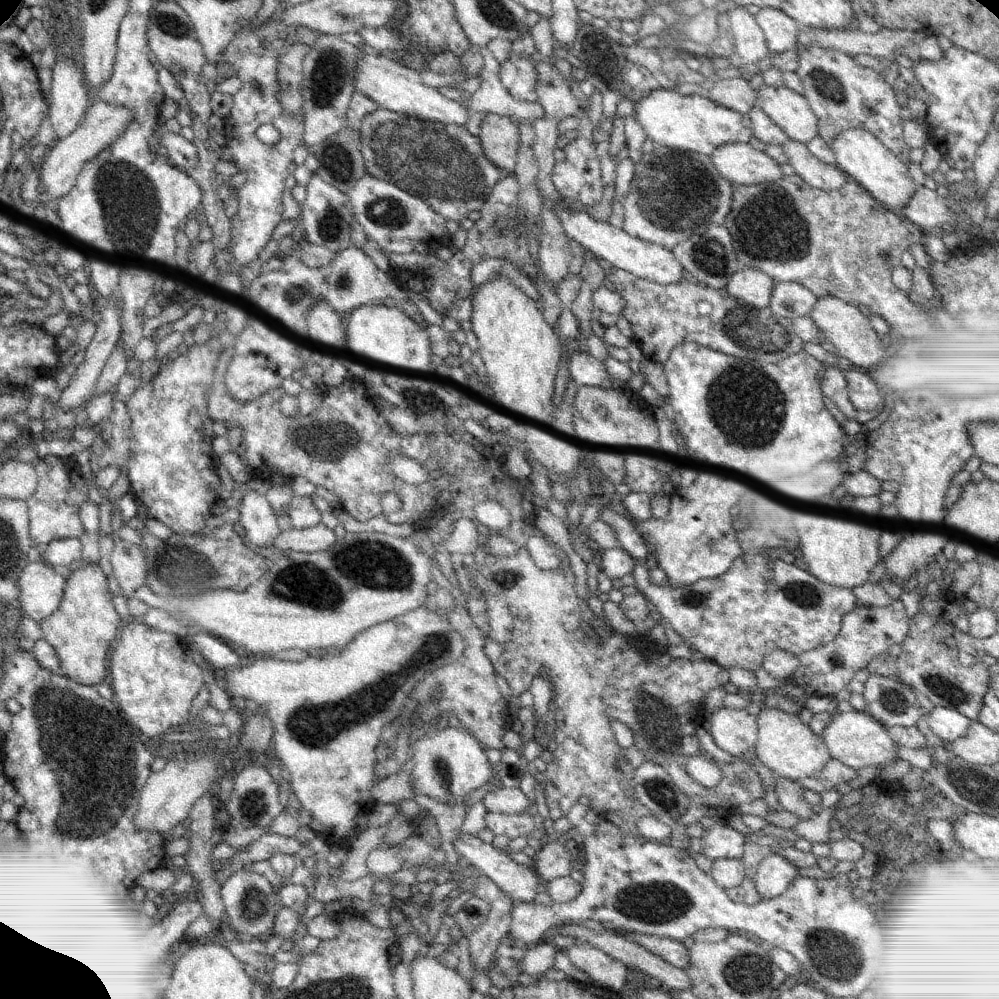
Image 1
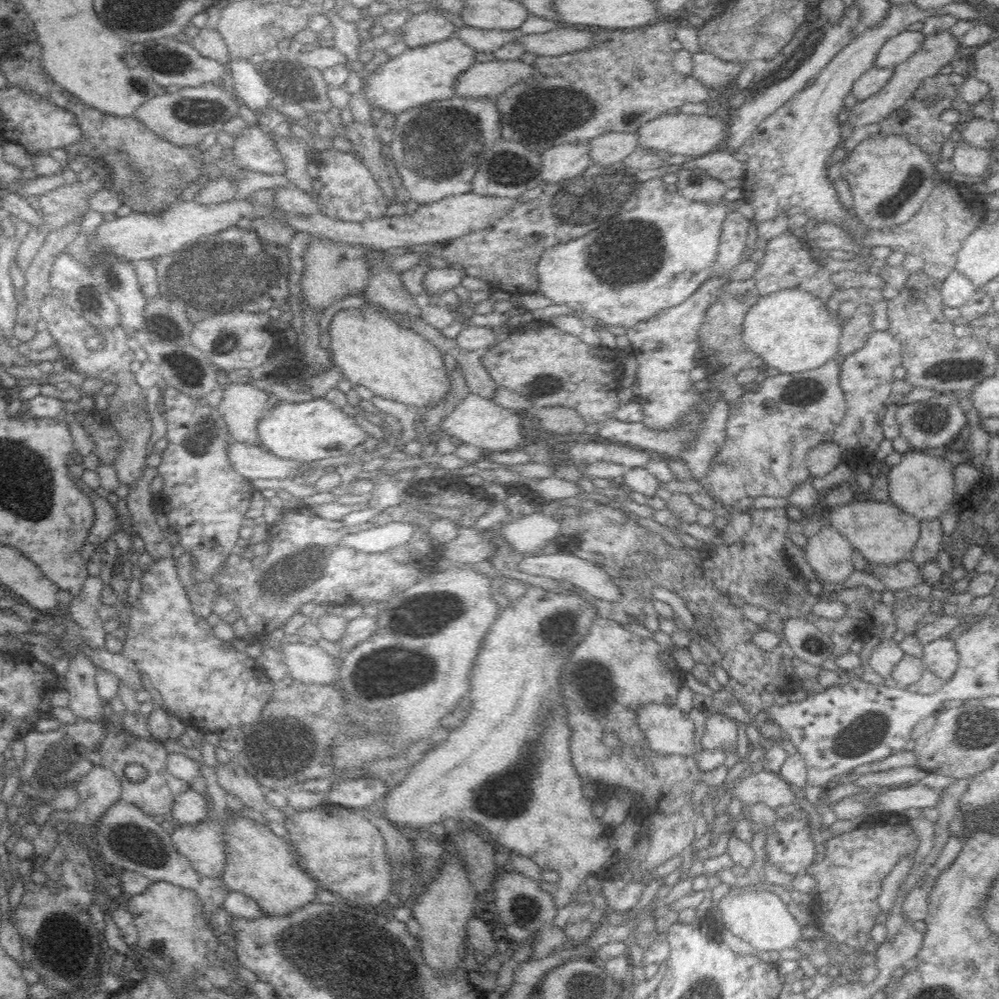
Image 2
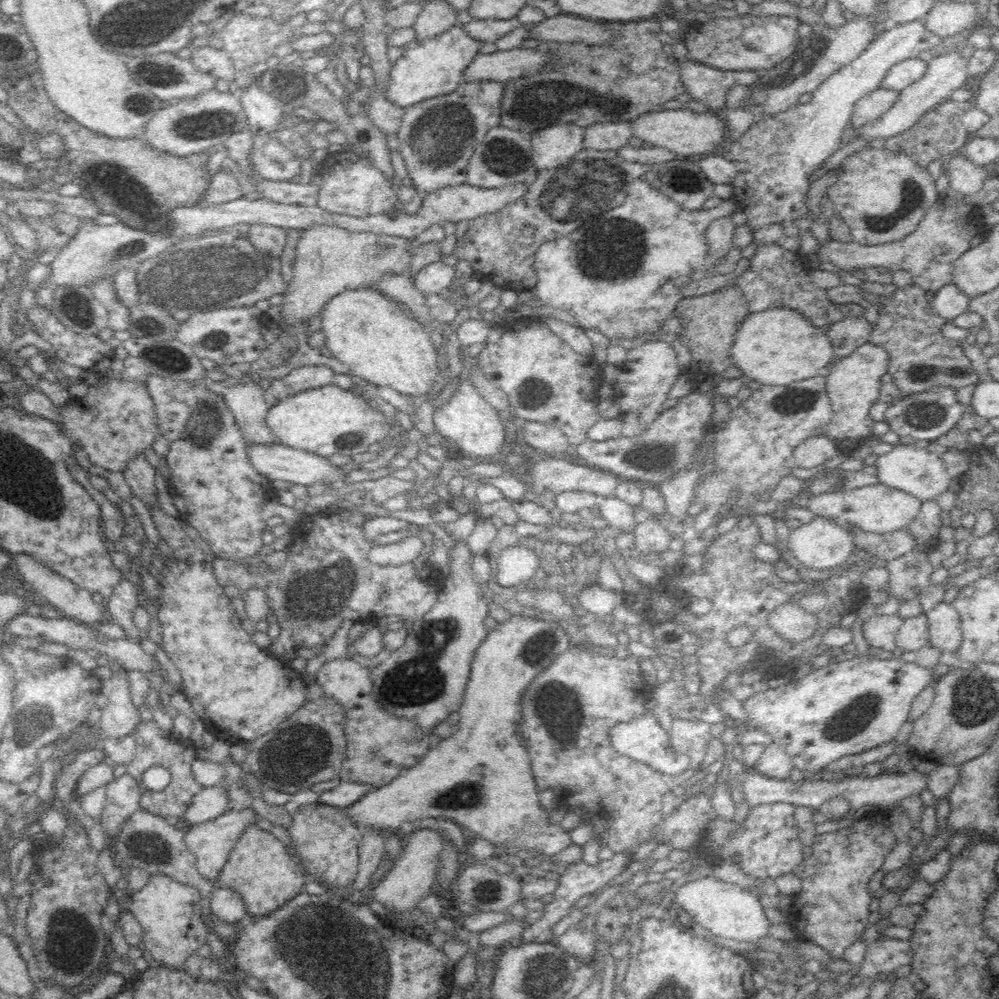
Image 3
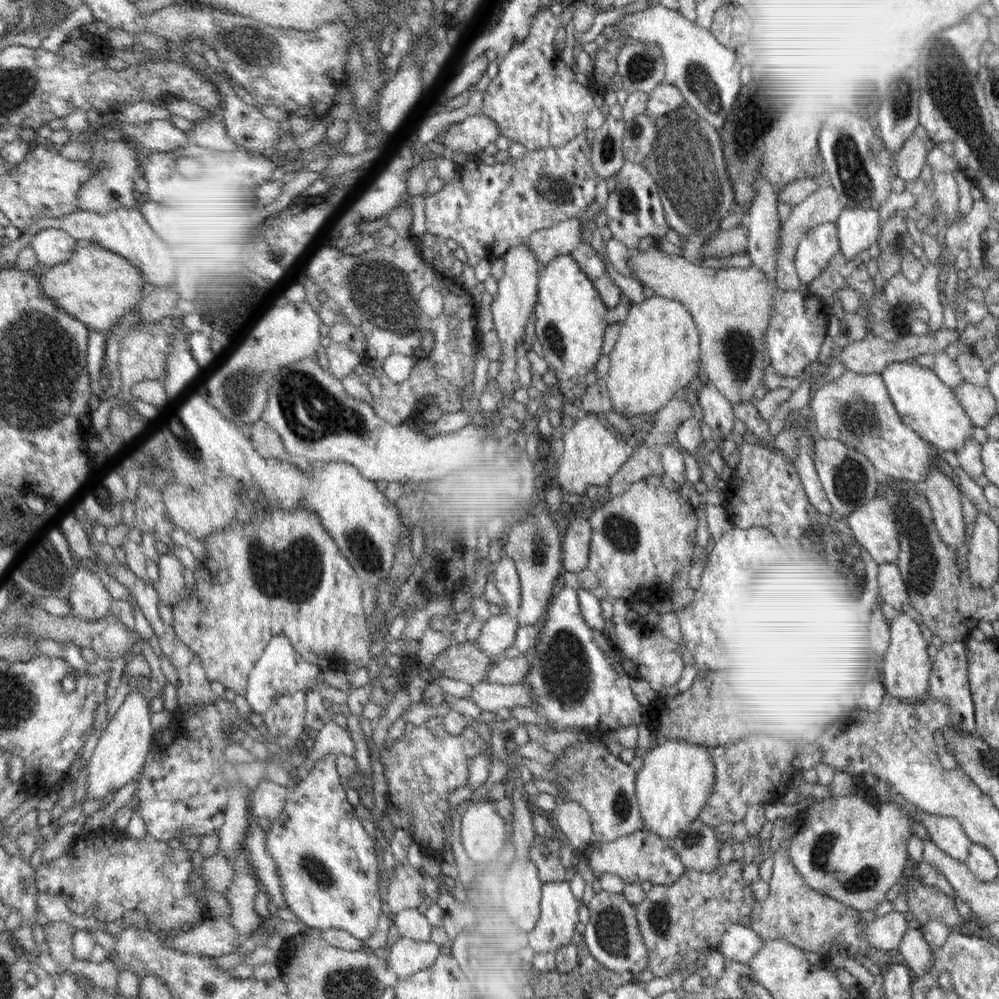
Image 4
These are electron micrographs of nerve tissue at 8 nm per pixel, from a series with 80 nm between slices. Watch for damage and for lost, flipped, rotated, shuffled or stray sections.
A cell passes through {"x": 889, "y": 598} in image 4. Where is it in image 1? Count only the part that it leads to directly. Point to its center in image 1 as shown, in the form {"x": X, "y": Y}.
{"x": 788, "y": 300}

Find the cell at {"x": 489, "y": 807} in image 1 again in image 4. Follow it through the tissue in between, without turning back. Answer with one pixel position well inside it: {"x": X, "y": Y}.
{"x": 285, "y": 718}

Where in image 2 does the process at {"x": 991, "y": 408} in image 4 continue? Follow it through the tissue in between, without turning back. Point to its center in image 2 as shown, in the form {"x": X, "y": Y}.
{"x": 428, "y": 28}

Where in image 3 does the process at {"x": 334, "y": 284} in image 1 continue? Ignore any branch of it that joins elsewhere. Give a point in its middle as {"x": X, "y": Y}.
{"x": 247, "y": 402}

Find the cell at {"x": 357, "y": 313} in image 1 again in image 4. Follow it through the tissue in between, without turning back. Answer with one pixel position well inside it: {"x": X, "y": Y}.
{"x": 569, "y": 318}

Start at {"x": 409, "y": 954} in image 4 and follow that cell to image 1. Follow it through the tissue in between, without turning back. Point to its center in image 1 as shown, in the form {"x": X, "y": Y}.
{"x": 776, "y": 875}

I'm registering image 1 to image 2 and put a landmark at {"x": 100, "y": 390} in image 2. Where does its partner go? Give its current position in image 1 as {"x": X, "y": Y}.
{"x": 242, "y": 176}

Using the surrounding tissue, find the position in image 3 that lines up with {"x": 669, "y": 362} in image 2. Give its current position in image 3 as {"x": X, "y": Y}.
{"x": 654, "y": 376}

